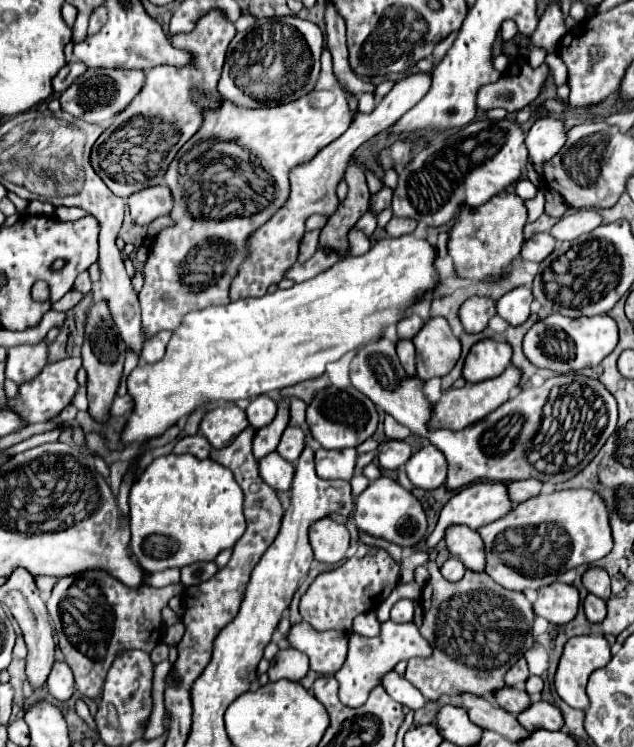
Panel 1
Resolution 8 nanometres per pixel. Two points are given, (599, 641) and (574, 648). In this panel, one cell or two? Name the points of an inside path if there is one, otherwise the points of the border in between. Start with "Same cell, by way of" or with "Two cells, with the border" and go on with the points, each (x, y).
Same cell, by way of (586, 641)

